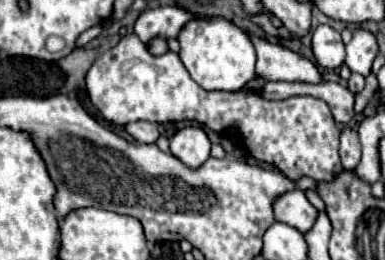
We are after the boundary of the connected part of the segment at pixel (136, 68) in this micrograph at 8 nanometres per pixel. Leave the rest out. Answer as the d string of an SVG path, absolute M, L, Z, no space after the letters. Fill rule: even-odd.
M136 34L120 38L114 48L100 54L86 74L90 102L108 122L126 126L138 120L156 124L190 120L214 132L238 132L246 150L256 160L276 166L288 178L310 176L320 182L332 182L340 176L344 172L338 154L340 128L328 104L314 96L266 100L262 96L264 84L266 80L256 76L236 92L204 92L192 84L178 54L166 52L154 56Z

